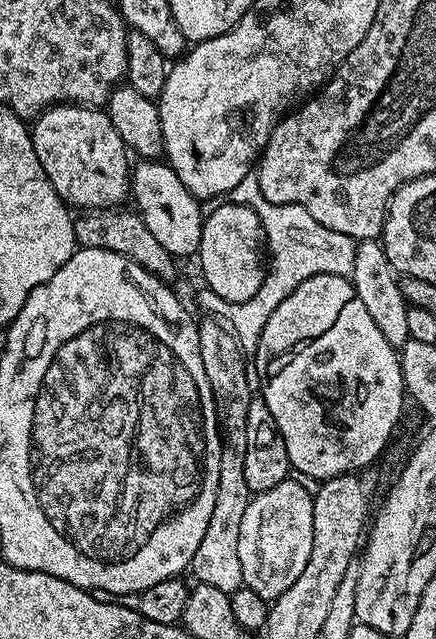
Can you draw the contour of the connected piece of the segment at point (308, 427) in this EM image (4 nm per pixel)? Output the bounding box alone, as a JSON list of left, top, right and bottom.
[260,302,404,482]

